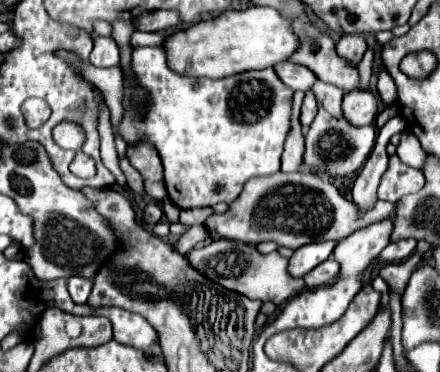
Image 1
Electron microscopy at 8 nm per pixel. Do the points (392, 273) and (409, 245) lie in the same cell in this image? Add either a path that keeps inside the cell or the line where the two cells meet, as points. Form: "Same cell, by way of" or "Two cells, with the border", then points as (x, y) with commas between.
Two cells, with the border (384, 264), (406, 261), (412, 255)

